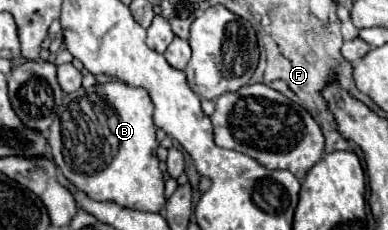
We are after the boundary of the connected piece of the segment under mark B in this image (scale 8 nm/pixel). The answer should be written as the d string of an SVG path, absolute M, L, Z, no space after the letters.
M123 81L97 83L93 87L81 87L75 93L67 93L57 109L57 117L49 127L51 155L61 173L93 201L111 201L123 209L137 209L143 213L159 213L165 203L165 181L157 159L157 127L153 123L153 103L143 87L131 87Z

